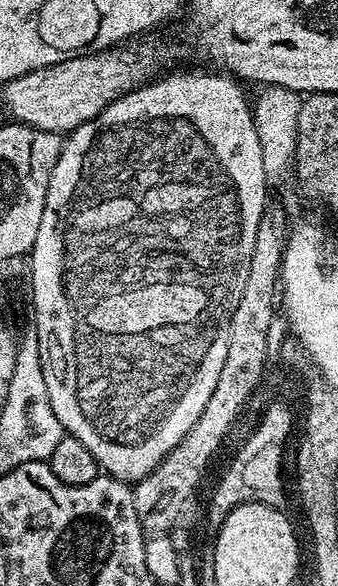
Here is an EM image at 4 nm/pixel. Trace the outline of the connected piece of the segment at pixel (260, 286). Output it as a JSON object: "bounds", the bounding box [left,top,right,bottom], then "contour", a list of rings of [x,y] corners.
{"bounds":[133,204,288,535],"contour":[[[274,204],[266,205],[260,216],[260,228],[256,228],[256,248],[252,248],[248,284],[244,284],[240,304],[236,304],[236,312],[232,312],[232,324],[228,324],[228,357],[224,360],[220,380],[216,380],[216,389],[212,391],[208,404],[204,404],[204,412],[200,412],[200,420],[196,420],[188,436],[184,436],[184,440],[180,440],[180,444],[176,444],[176,448],[164,456],[162,463],[151,474],[133,483],[136,516],[143,531],[151,535],[166,534],[179,525],[179,507],[183,507],[184,500],[191,494],[191,487],[198,481],[198,474],[210,451],[218,445],[230,421],[240,418],[250,388],[267,377],[268,328],[276,315],[276,291],[280,286],[287,234],[288,225],[281,208]]]}

